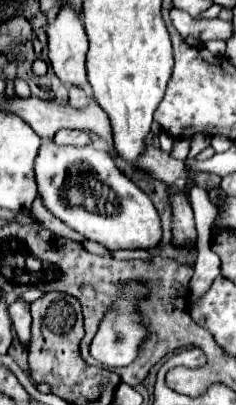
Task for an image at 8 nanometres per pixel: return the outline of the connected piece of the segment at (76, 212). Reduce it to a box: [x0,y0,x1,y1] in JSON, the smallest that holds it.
[34,142,162,250]

